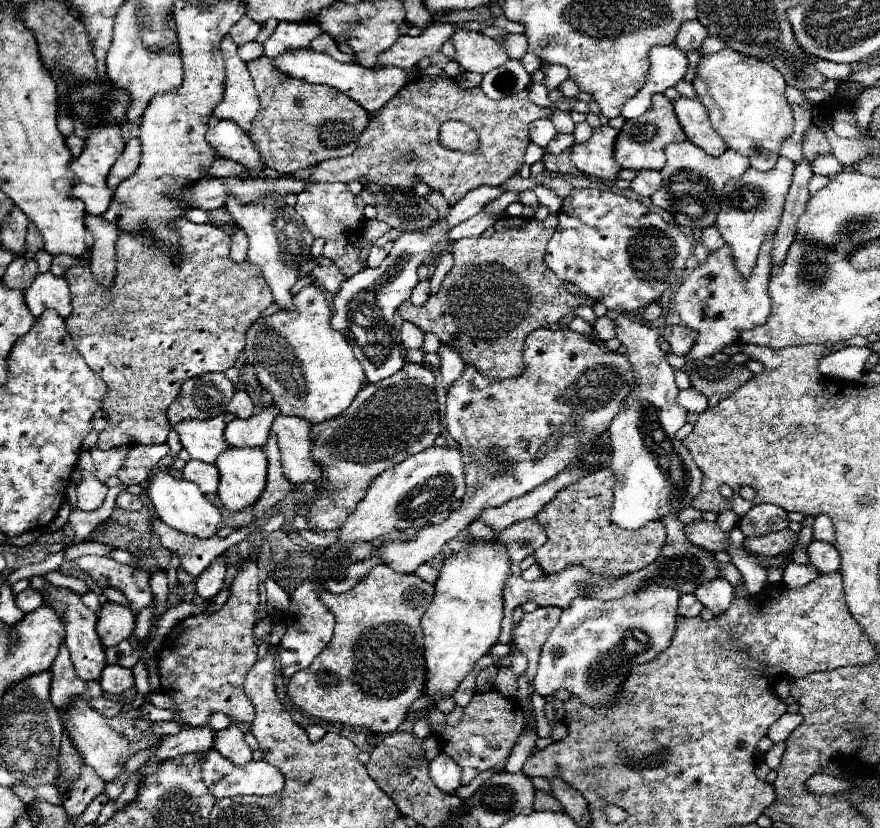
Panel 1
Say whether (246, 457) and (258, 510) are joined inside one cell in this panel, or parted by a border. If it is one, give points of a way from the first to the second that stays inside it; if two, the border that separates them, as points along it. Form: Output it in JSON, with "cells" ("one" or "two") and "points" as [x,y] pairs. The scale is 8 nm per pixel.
{"cells":"two","points":[[252,506],[265,491],[267,481],[268,460],[263,447]]}

